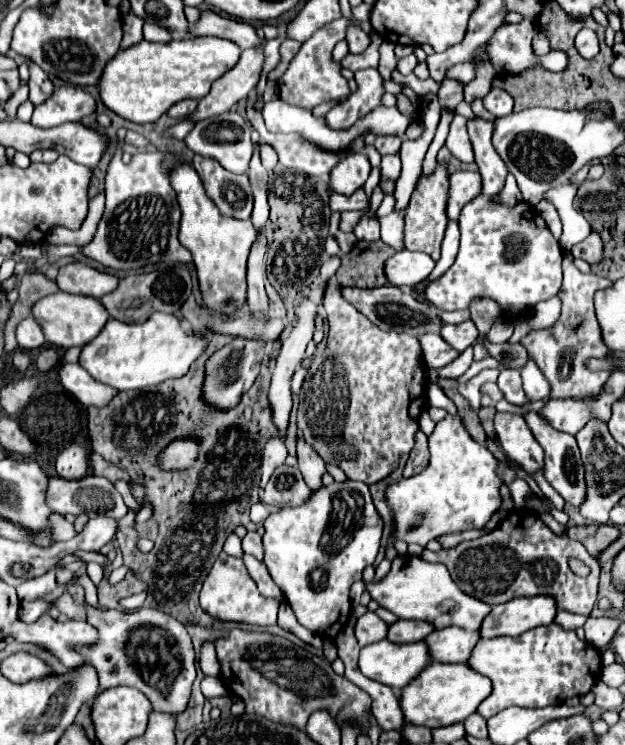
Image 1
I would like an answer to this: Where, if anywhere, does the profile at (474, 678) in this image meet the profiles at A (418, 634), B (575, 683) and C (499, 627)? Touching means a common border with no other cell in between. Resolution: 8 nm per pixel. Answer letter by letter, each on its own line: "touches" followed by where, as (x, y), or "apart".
A: apart
B: touches (485, 676)
C: apart

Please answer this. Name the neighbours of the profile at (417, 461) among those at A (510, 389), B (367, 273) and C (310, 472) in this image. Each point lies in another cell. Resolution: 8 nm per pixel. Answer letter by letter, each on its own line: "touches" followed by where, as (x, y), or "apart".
A: apart
B: apart
C: apart

